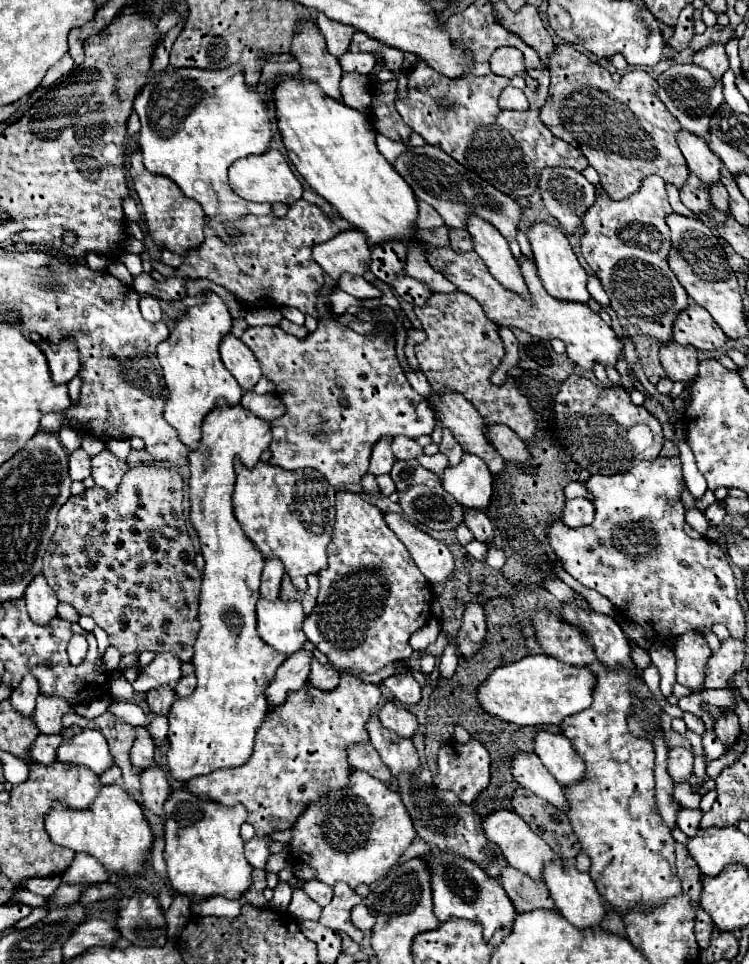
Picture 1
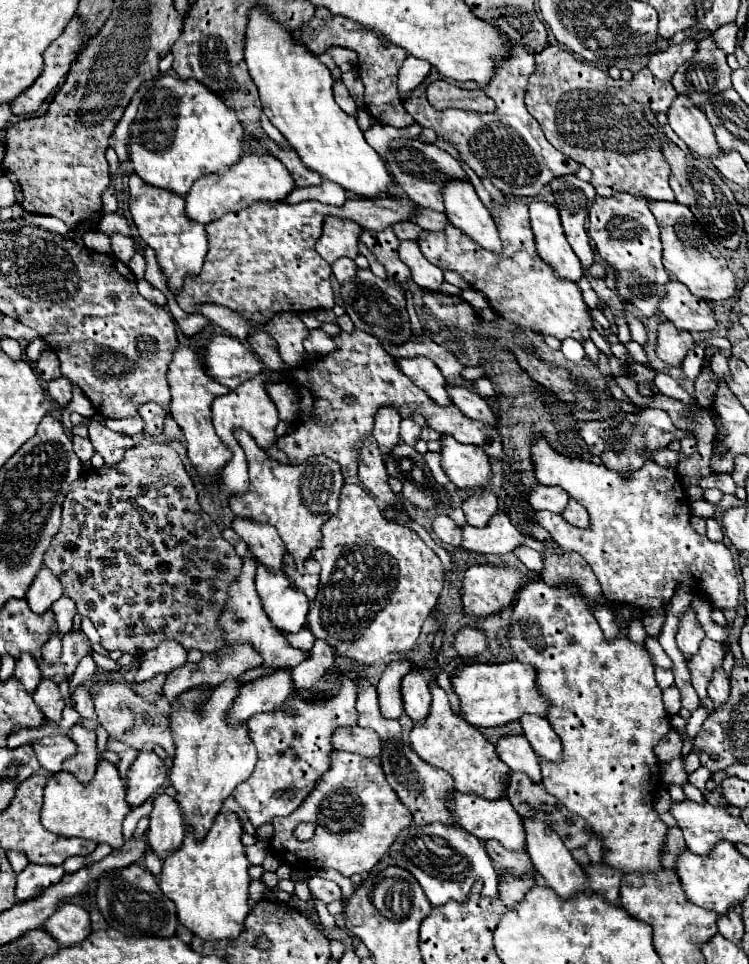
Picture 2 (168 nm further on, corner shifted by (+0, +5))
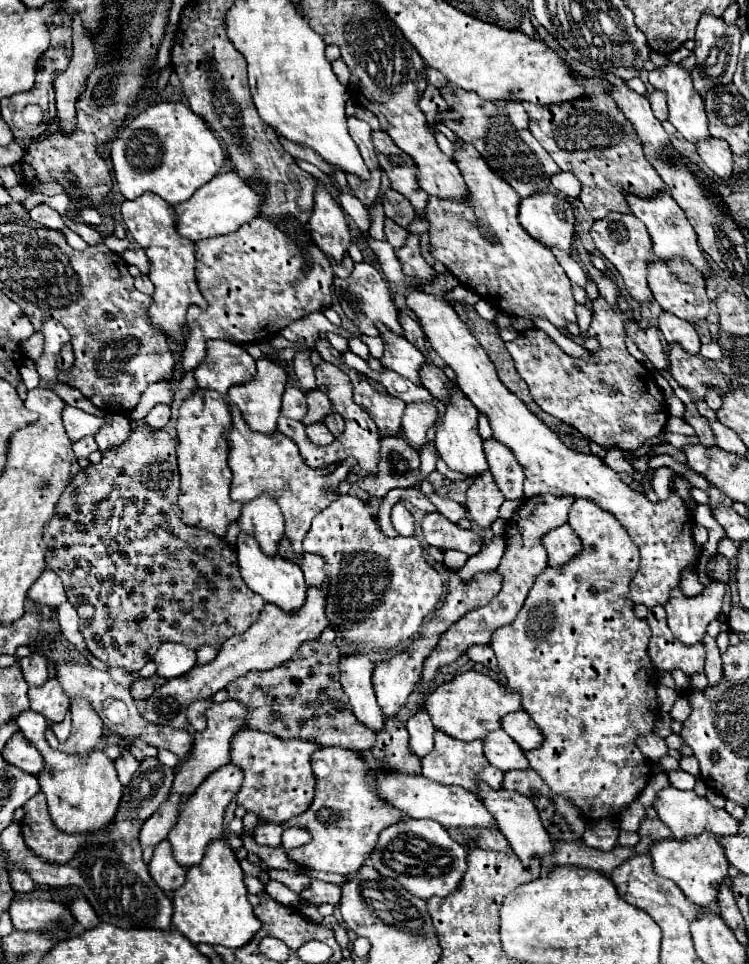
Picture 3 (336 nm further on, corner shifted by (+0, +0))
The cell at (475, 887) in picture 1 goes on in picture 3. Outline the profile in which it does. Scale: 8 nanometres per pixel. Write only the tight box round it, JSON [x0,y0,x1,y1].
[368,819,466,899]

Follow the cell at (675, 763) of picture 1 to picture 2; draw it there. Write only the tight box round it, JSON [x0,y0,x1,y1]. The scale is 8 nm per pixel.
[656,730,682,764]

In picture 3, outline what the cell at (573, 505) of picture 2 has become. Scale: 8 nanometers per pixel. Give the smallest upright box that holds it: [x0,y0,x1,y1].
[492,498,660,819]

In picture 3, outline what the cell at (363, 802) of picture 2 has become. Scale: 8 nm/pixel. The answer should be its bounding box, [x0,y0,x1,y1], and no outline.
[254,747,402,875]

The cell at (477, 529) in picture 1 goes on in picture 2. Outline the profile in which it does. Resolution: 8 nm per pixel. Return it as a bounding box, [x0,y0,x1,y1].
[462,490,498,528]

